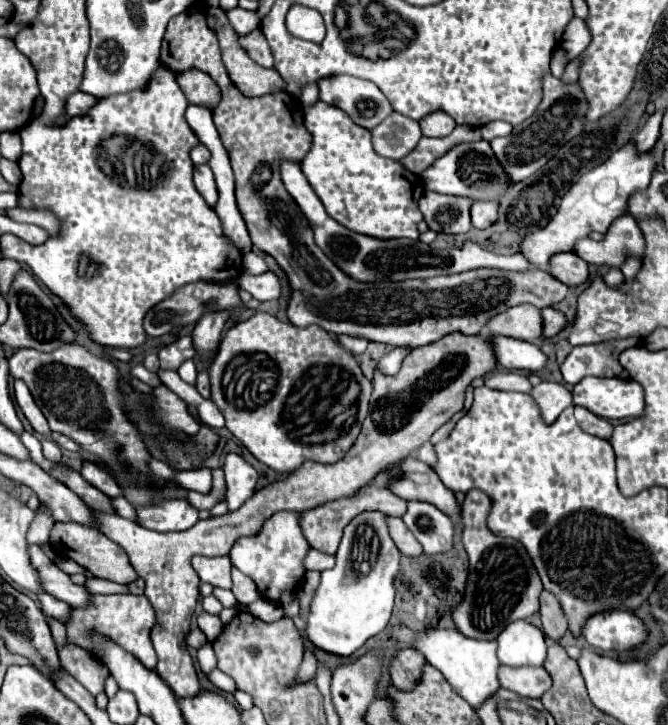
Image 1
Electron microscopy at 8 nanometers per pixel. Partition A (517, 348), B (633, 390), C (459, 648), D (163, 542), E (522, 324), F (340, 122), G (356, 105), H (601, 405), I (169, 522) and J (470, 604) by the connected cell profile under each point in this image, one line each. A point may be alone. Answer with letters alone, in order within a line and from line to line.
A
B H
C
D
E
F
G
I
J

